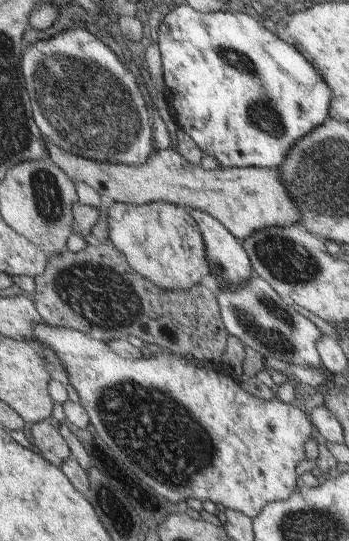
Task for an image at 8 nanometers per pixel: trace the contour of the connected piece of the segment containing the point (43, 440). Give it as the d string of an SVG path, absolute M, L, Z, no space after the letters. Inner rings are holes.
M49 420L38 421L28 427L34 446L40 450L40 454L44 454L44 458L48 458L48 462L58 466L71 456L66 441Z

